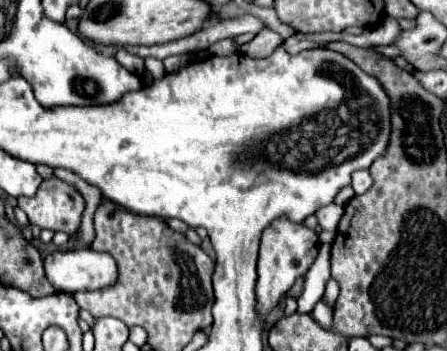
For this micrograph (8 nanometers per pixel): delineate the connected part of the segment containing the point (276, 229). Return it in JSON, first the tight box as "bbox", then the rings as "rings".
{"bbox":[256,217,320,317],"rings":[[[288,217],[276,219],[270,223],[270,227],[262,233],[260,243],[260,259],[258,259],[258,285],[256,285],[256,297],[258,297],[258,311],[264,317],[282,295],[288,293],[288,289],[296,283],[298,277],[302,277],[320,251],[320,239],[314,229],[306,227],[304,223],[292,223]]]}

